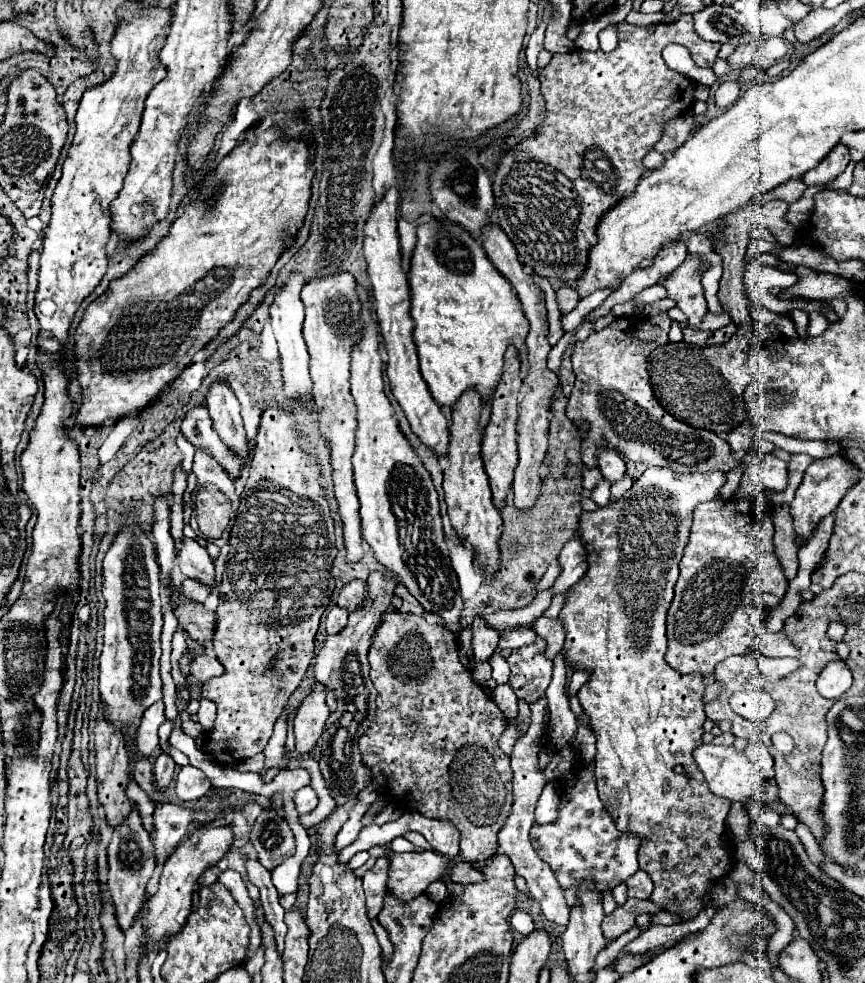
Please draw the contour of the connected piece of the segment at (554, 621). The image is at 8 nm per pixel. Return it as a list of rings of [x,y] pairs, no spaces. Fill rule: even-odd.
[[[542,616],[534,622],[534,630],[538,636],[542,636],[548,642],[546,656],[552,660],[564,648],[564,638],[566,638],[564,626],[560,624],[558,618],[544,618]]]

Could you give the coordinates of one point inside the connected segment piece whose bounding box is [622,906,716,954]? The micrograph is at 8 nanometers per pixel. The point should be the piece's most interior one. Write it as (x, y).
(657, 937)

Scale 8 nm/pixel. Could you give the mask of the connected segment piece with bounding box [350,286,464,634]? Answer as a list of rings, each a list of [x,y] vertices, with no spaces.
[[[356,286],[362,302],[364,338],[352,350],[352,396],[358,406],[356,452],[352,456],[354,482],[360,498],[362,536],[370,544],[374,558],[394,574],[426,612],[442,618],[444,628],[460,632],[460,612],[464,608],[456,572],[450,564],[450,550],[442,532],[440,504],[428,470],[402,434],[390,400],[382,384],[382,360],[378,354],[376,320],[372,320],[370,300],[362,286]]]

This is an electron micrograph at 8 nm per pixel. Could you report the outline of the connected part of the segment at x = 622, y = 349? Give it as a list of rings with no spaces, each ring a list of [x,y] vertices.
[[[658,312],[652,318],[620,316],[604,330],[592,332],[584,342],[574,344],[572,366],[576,384],[568,398],[566,416],[576,426],[582,426],[582,422],[588,424],[588,432],[582,440],[582,460],[586,468],[596,468],[600,446],[612,448],[622,456],[626,474],[632,480],[638,480],[650,466],[666,466],[676,472],[720,470],[724,474],[740,466],[724,436],[682,424],[666,408],[660,408],[656,396],[652,396],[648,360],[654,348],[670,342],[670,326],[672,320],[668,312]]]

